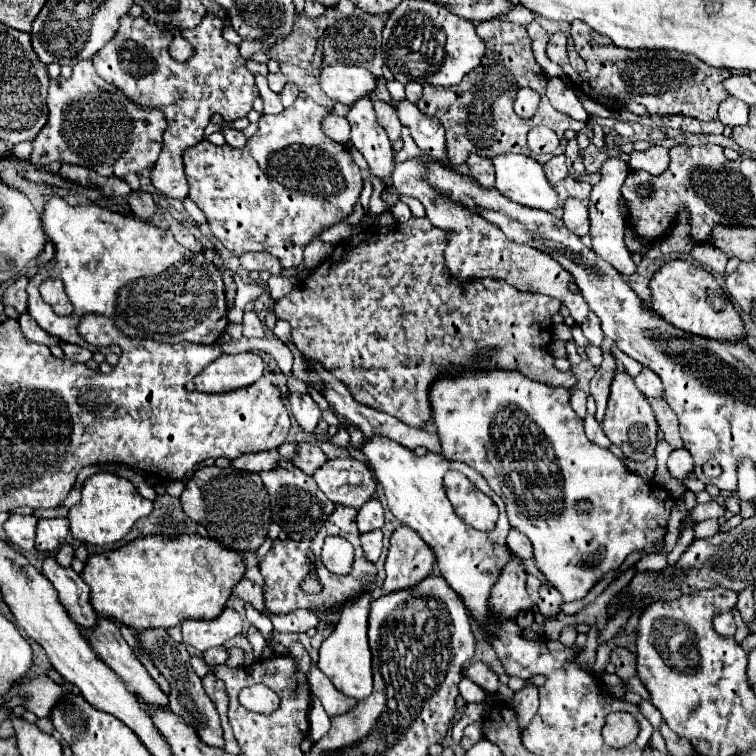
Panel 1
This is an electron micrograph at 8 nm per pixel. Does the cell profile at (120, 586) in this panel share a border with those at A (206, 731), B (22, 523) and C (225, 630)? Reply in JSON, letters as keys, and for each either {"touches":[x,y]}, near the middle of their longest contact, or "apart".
{"A":{"touches":[153,627]},"B":"apart","C":{"touches":[203,619]}}

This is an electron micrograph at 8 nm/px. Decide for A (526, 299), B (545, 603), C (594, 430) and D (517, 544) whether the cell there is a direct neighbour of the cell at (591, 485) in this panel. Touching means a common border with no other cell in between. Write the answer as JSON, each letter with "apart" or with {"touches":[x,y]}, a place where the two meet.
{"A":{"touches":[490,370]},"B":{"touches":[560,594]},"C":{"touches":[589,439]},"D":{"touches":[526,537]}}

